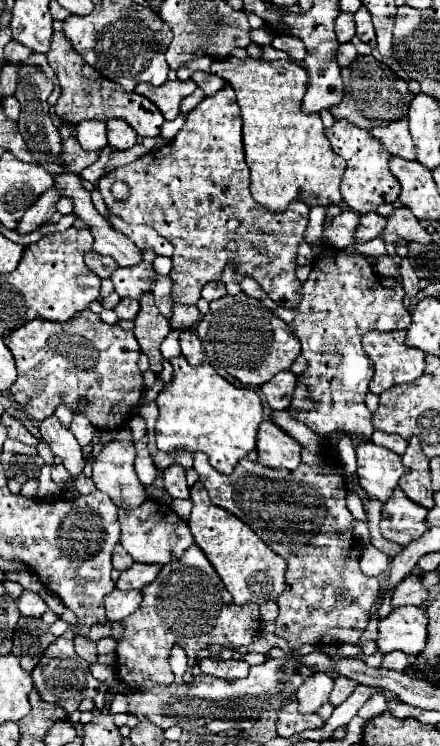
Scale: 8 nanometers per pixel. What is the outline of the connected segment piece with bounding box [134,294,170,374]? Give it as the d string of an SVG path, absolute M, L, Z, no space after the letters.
M144 294L140 298L140 312L134 320L134 336L140 344L140 350L148 356L150 360L150 370L154 374L162 372L162 354L160 354L160 344L170 332L168 320L158 312L152 294Z

